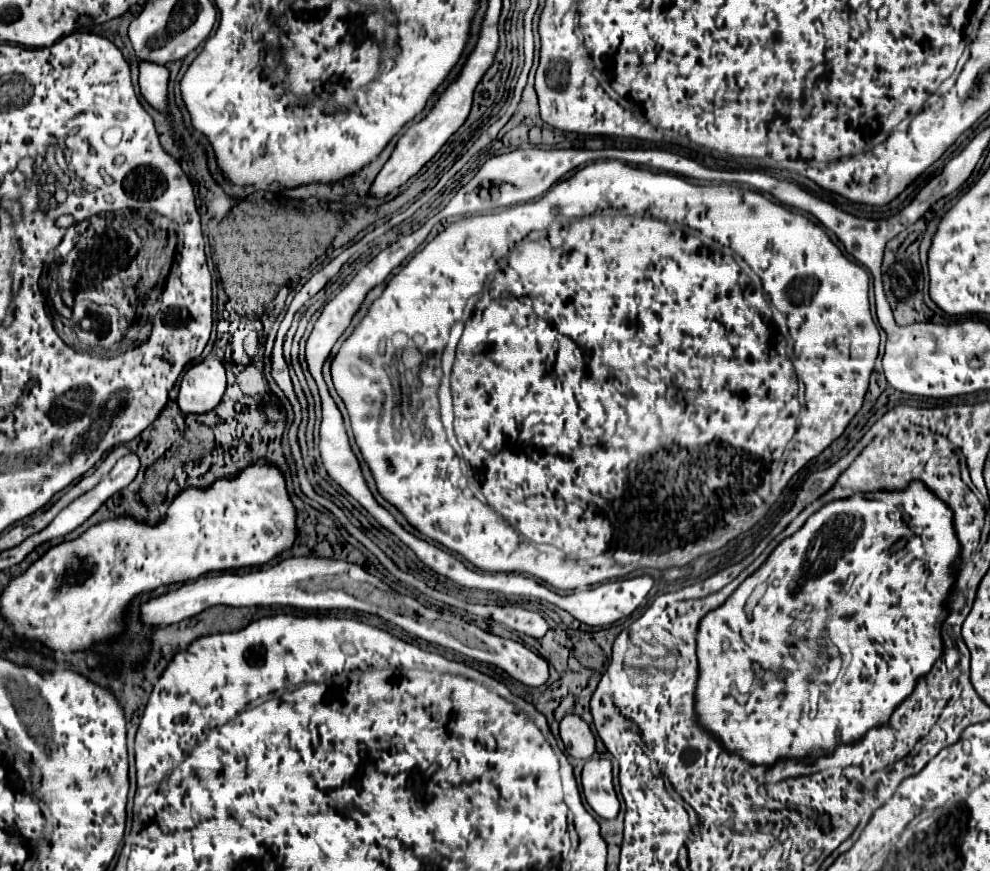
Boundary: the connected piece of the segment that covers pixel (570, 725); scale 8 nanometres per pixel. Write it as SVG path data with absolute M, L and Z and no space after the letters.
M566 715L560 721L560 739L574 759L588 759L594 753L594 735L578 715Z

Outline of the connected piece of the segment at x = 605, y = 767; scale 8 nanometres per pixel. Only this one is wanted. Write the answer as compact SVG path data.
M590 759L582 769L582 791L586 803L602 819L614 819L620 803L612 785L612 765L608 759Z

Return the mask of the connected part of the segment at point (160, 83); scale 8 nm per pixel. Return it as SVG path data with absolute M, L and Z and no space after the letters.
M142 61L140 63L140 91L144 99L166 113L166 97L168 97L168 69L156 63Z

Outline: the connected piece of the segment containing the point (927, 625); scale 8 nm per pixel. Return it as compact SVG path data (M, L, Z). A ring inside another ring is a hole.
M920 481L894 493L856 493L816 511L798 533L770 553L766 563L724 605L702 619L698 629L700 679L696 687L700 725L716 735L728 751L740 753L752 765L774 765L786 757L826 755L840 743L854 743L868 729L884 725L890 713L914 691L918 677L926 675L942 653L940 625L948 615L946 597L954 585L952 563L960 553L952 517L952 511ZM758 583L768 583L766 593L752 609L746 609L748 595ZM830 623L840 623L840 627L834 625L836 631L830 633L828 629L826 633L840 649L842 667L836 681L822 691L816 715L810 717L808 685L816 679L812 651L820 647L820 631Z

